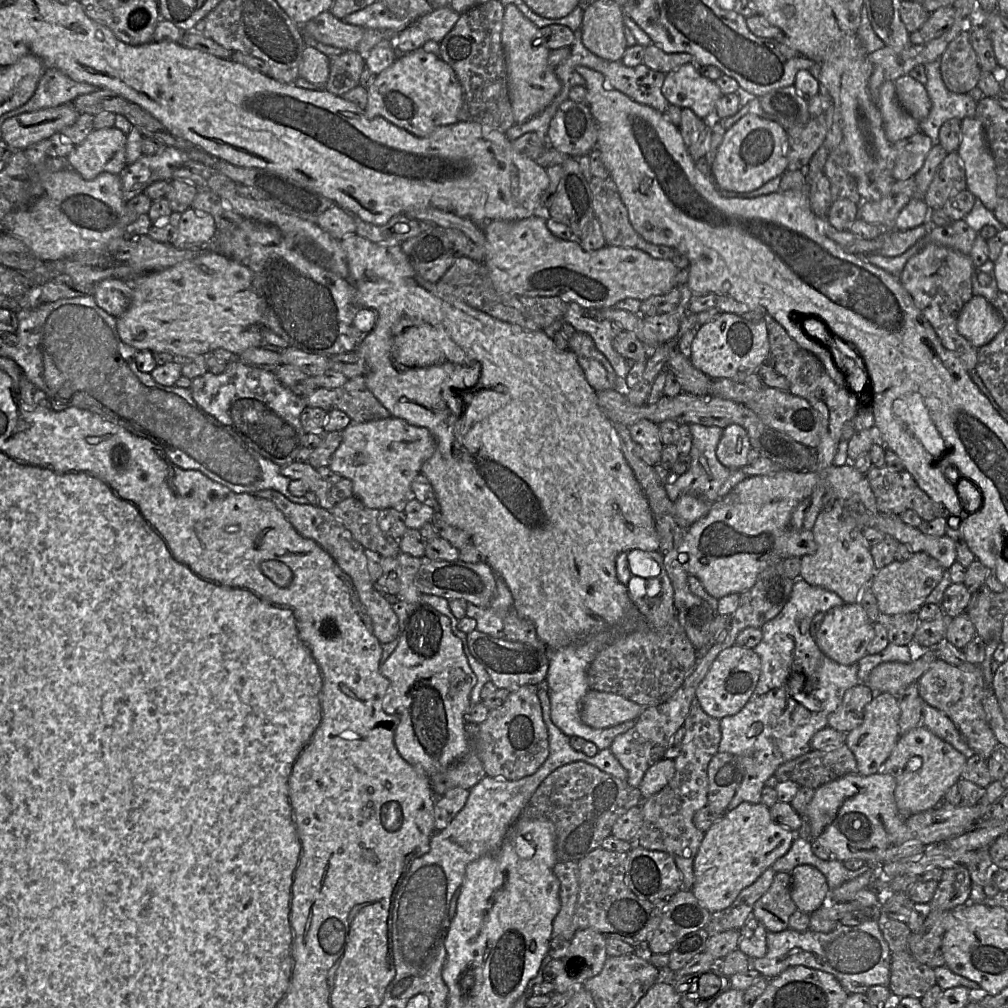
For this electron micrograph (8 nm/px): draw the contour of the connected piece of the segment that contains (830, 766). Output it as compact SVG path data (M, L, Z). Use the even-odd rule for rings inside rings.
M844 743L831 749L811 749L806 754L781 764L774 775L780 782L793 781L799 787L816 790L823 784L857 772L856 758Z

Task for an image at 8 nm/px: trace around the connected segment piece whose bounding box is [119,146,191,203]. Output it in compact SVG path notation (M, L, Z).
M171 146L154 155L142 155L119 174L123 200L127 203L156 181L172 180L173 171L190 160L187 151Z

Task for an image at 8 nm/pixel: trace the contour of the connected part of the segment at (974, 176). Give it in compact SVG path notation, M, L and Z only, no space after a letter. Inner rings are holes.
M977 118L961 120L961 142L956 153L965 171L966 190L993 212L997 204L995 162Z

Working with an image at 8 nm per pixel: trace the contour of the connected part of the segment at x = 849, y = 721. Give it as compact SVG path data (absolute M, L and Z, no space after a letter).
M858 683L846 690L841 705L828 716L828 726L845 733L859 726L864 719L865 707L874 695L865 683Z

